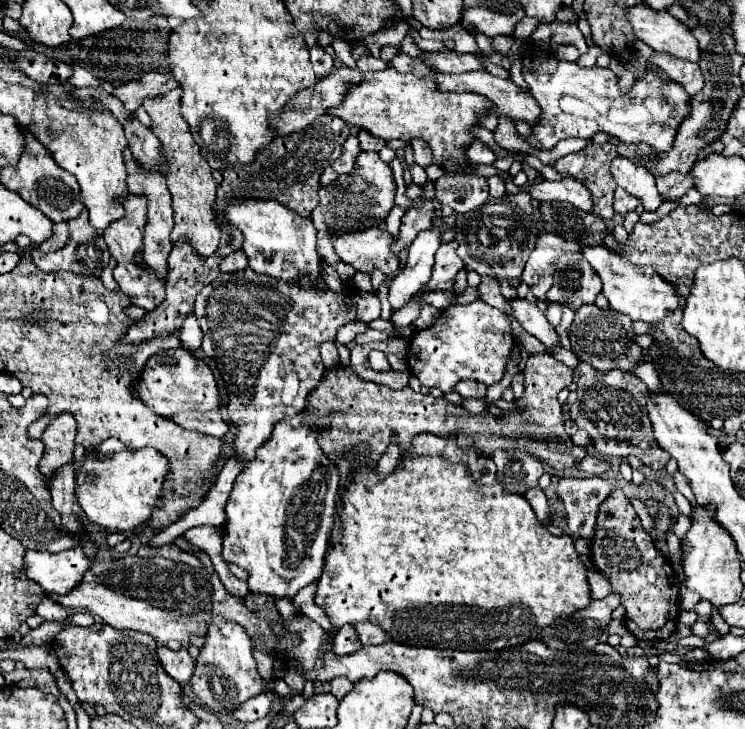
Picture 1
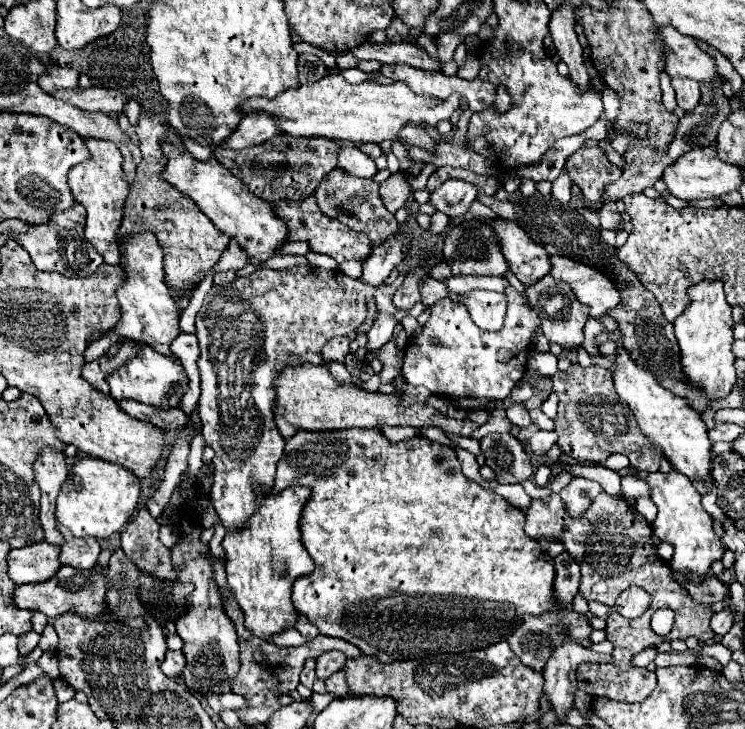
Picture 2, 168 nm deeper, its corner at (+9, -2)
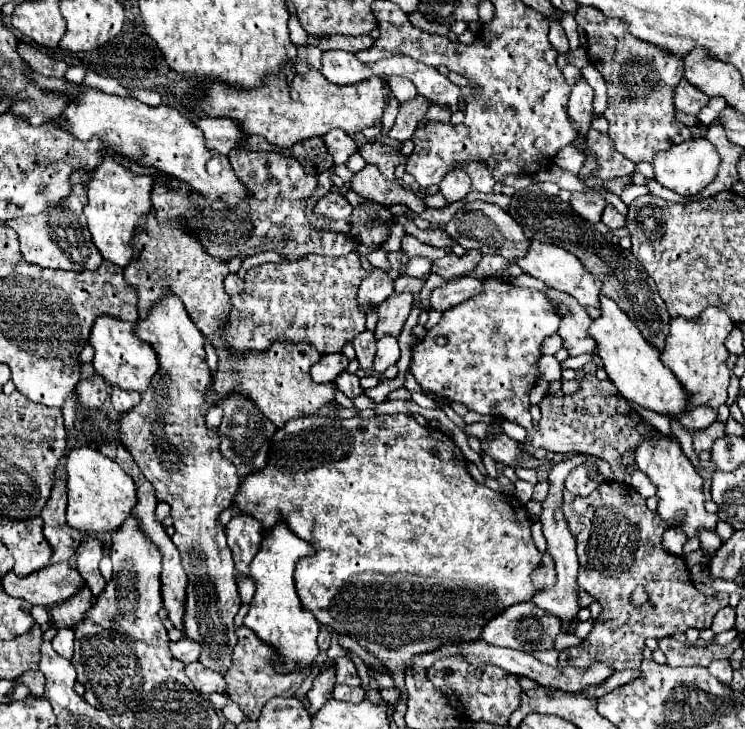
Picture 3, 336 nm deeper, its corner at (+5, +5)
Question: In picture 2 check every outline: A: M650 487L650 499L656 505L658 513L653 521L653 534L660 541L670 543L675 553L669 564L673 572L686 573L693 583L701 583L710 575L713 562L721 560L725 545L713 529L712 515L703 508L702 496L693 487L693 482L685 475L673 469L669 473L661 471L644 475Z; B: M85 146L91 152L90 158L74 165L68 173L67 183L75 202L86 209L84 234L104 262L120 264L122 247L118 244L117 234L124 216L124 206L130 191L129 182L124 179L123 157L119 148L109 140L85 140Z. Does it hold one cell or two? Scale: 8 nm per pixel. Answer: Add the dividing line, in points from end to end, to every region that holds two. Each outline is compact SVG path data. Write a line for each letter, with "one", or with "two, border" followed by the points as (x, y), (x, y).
A: one
B: one

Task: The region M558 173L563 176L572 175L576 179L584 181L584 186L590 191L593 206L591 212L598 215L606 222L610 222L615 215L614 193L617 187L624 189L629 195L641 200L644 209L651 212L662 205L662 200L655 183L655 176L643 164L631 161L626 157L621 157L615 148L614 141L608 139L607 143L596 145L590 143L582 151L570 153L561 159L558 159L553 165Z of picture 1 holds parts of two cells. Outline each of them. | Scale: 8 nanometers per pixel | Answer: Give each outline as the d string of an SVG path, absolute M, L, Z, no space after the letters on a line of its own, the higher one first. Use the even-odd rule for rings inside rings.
M609 138L607 143L601 145L590 143L590 145L586 145L582 151L570 153L558 159L558 161L551 166L563 176L572 175L572 177L576 177L578 180L582 179L584 186L588 188L592 197L593 206L591 212L606 222L610 222L615 215L613 204L614 193L617 189L617 183L614 182L610 167L613 159L618 156L618 150L615 148L614 141Z
M618 156L611 162L610 171L617 187L640 199L645 210L655 211L662 205L655 176L643 164Z

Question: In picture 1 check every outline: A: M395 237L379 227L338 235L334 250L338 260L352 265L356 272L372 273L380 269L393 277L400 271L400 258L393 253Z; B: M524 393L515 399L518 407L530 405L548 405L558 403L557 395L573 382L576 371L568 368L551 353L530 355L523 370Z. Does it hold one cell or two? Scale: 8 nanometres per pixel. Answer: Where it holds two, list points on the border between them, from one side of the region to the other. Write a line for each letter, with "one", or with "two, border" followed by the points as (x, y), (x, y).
A: one
B: one

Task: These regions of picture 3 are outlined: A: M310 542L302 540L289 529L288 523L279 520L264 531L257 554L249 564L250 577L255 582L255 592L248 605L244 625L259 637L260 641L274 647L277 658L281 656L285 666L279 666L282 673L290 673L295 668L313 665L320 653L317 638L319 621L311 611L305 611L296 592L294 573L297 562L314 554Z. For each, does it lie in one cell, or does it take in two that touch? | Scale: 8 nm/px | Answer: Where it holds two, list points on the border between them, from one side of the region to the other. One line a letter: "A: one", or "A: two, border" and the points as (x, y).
A: one

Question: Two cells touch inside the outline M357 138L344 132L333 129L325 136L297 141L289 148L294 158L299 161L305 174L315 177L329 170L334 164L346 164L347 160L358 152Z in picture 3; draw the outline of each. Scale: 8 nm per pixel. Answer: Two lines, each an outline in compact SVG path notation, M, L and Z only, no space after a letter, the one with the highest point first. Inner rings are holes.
M333 129L322 137L325 141L326 149L329 150L329 155L336 165L346 164L347 160L359 150L360 142L355 142L357 138L347 134L344 130Z
M323 137L297 141L289 148L289 152L294 153L294 158L299 161L305 174L315 177L329 170L334 163Z

